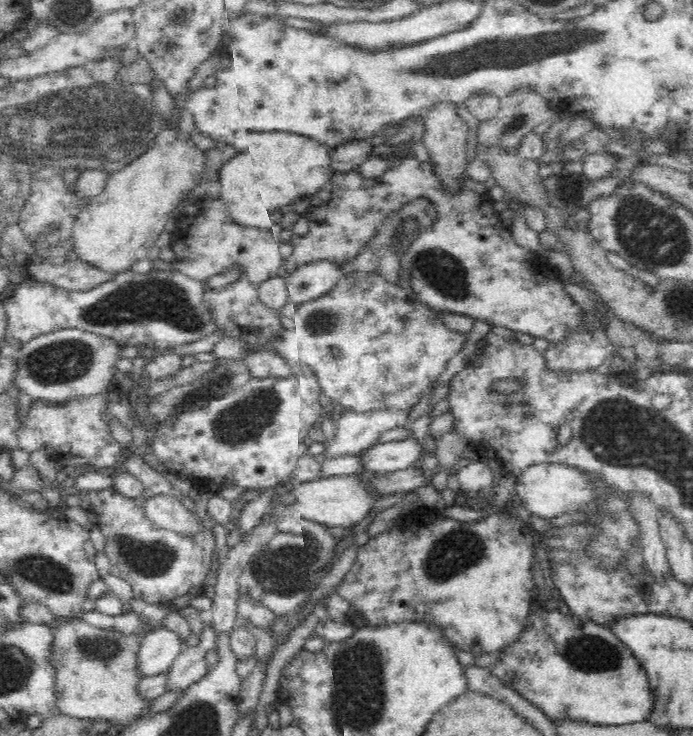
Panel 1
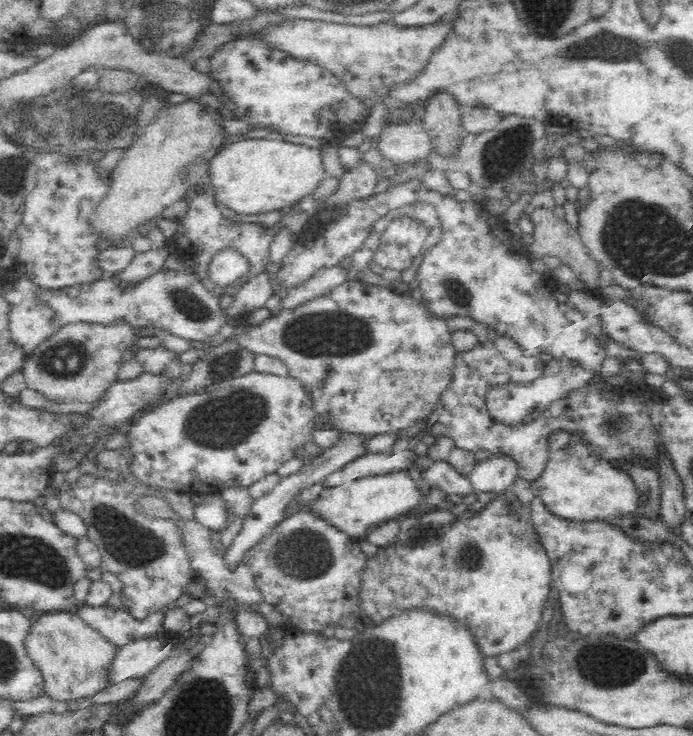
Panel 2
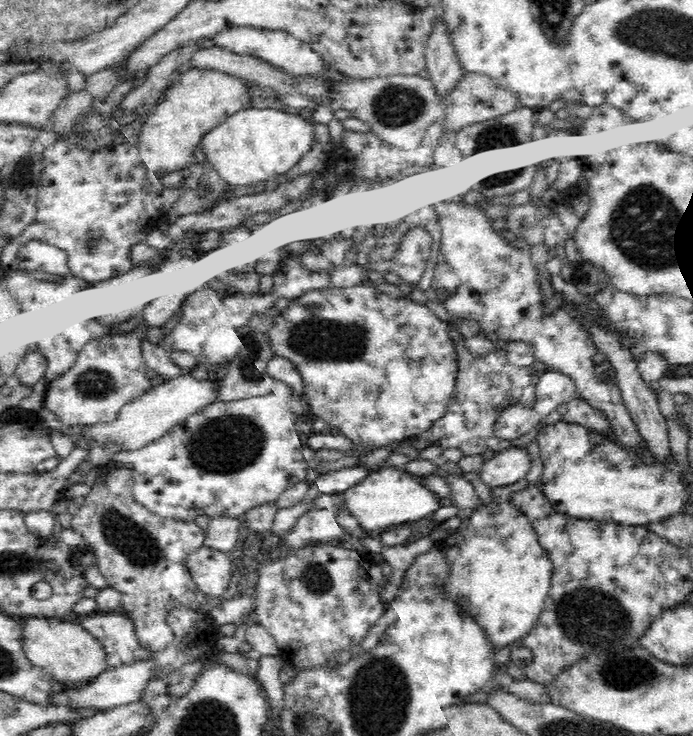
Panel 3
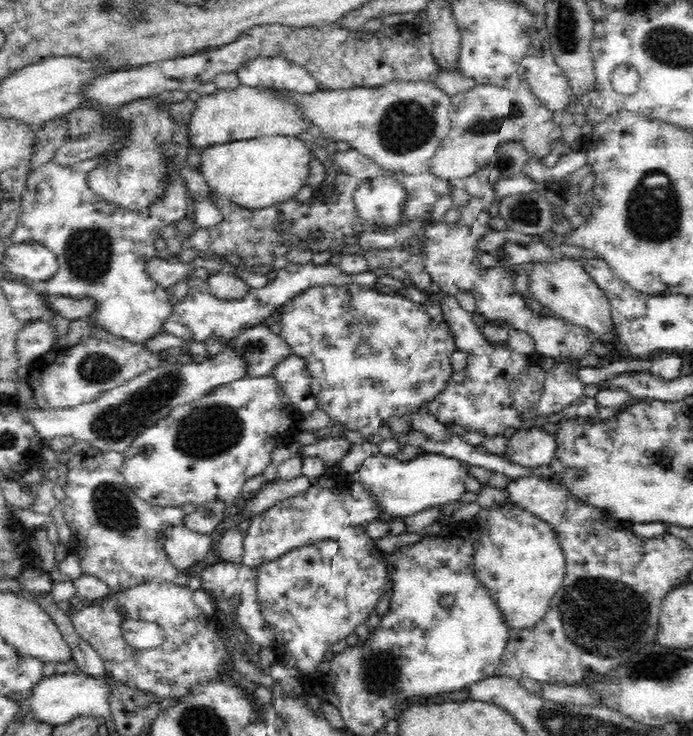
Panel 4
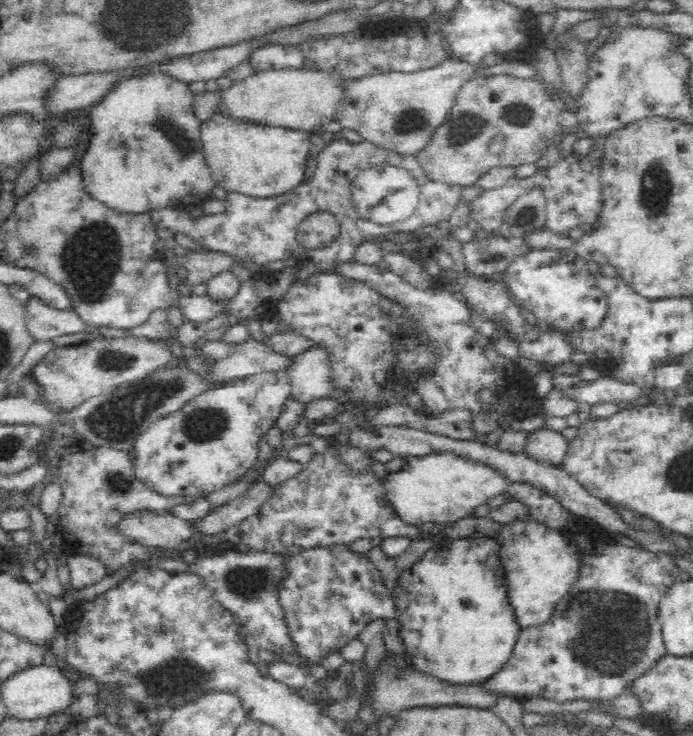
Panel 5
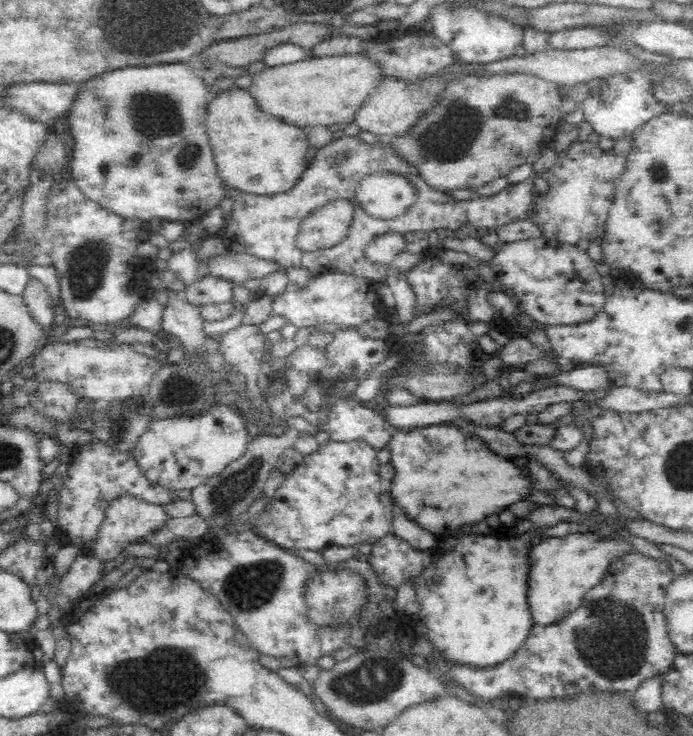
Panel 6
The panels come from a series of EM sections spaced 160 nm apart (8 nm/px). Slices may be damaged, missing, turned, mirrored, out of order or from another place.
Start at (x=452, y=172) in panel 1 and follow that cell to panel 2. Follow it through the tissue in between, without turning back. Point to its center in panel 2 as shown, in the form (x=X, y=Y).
(x=442, y=120)

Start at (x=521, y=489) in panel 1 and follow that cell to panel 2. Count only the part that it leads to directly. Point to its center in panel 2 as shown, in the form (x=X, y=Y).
(x=576, y=486)

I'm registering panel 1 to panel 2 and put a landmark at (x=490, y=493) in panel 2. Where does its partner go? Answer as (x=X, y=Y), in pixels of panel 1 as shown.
(x=484, y=488)

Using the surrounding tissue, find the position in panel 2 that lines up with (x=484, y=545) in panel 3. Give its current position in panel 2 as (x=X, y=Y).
(x=491, y=540)

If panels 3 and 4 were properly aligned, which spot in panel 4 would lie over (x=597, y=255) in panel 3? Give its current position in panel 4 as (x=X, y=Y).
(x=601, y=248)

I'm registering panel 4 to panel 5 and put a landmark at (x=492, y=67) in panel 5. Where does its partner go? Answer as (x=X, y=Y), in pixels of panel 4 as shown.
(x=490, y=74)

